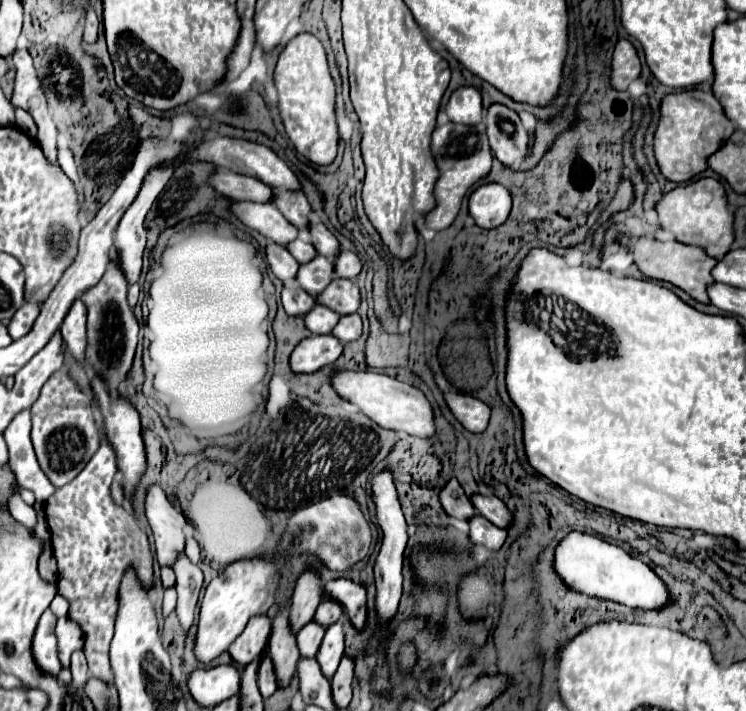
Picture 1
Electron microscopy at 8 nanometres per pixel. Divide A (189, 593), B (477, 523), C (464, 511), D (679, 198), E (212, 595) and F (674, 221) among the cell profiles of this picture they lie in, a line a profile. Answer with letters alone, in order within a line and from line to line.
A
B
C
D F
E

